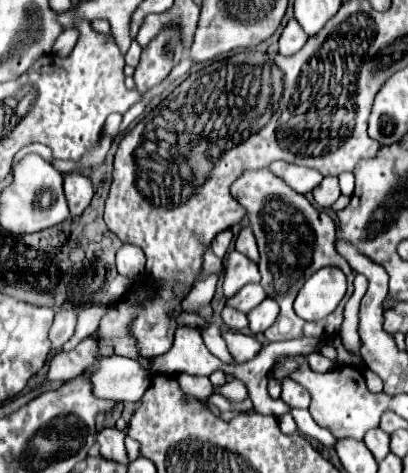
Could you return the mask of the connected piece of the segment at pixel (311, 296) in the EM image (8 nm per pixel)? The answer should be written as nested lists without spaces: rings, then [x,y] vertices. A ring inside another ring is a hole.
[[[320,268],[300,288],[294,310],[304,320],[322,320],[334,312],[346,290],[346,276],[338,268]]]

